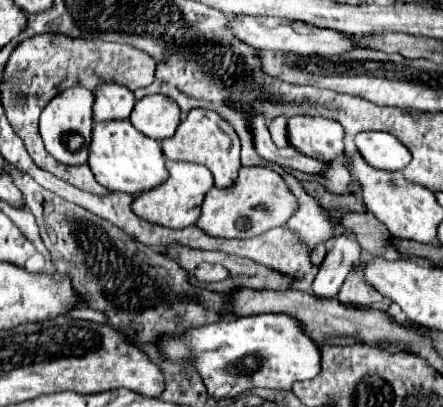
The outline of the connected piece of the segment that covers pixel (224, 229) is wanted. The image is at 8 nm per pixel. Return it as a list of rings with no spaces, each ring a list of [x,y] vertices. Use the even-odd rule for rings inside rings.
[[[240,168],[236,182],[230,188],[212,188],[202,204],[202,214],[194,226],[214,238],[254,238],[274,226],[282,226],[296,210],[296,198],[288,190],[278,172],[270,168]]]

